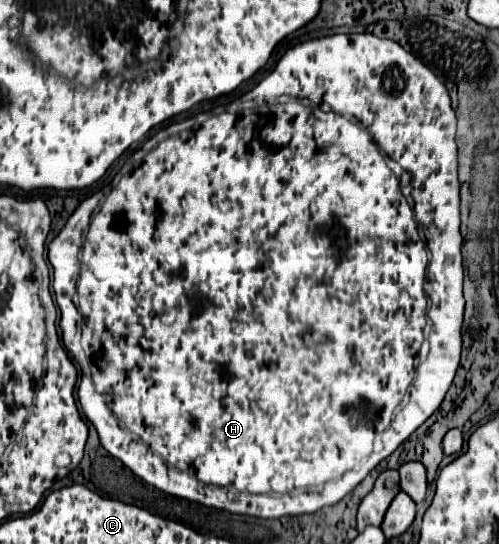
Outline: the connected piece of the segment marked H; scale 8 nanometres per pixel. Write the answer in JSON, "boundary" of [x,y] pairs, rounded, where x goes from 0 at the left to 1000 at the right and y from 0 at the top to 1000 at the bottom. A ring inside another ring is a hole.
{"boundary":[[[669,63],[585,85],[561,107],[553,125],[509,165],[501,165],[489,184],[513,188],[513,199],[473,210],[403,206],[341,228],[339,233],[353,233],[353,244],[305,272],[285,298],[269,298],[269,305],[240,331],[220,336],[206,360],[192,357],[168,368],[144,390],[132,415],[100,445],[96,478],[108,493],[104,529],[124,581],[124,632],[164,680],[156,735],[168,765],[196,790],[200,816],[212,831],[257,857],[277,879],[333,908],[469,945],[561,954],[565,949],[625,945],[685,919],[741,871],[741,864],[778,842],[870,761],[914,691],[922,673],[932,566],[914,210],[902,195],[894,158],[858,121],[834,110],[798,77],[766,74],[749,63]],[[565,173],[601,184],[621,180],[629,188],[657,188],[661,206],[605,195],[601,188],[561,191],[553,184]],[[762,276],[826,320],[834,401],[802,353],[798,327],[774,305]],[[838,412],[850,419],[850,434],[866,463],[860,489],[854,449],[838,430]],[[858,550],[862,563],[856,579],[866,590],[858,610],[862,647],[842,669],[842,688],[836,691]]]}

